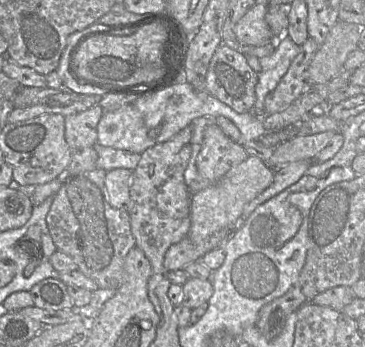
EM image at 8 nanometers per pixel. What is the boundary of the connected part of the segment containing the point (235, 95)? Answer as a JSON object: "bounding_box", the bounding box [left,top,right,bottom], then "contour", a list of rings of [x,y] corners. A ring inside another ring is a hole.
{"bounding_box":[206,44,256,113],"contour":[[[221,44],[215,51],[206,74],[206,91],[238,113],[253,111],[256,101],[256,73],[248,64],[247,56],[239,50]]]}

